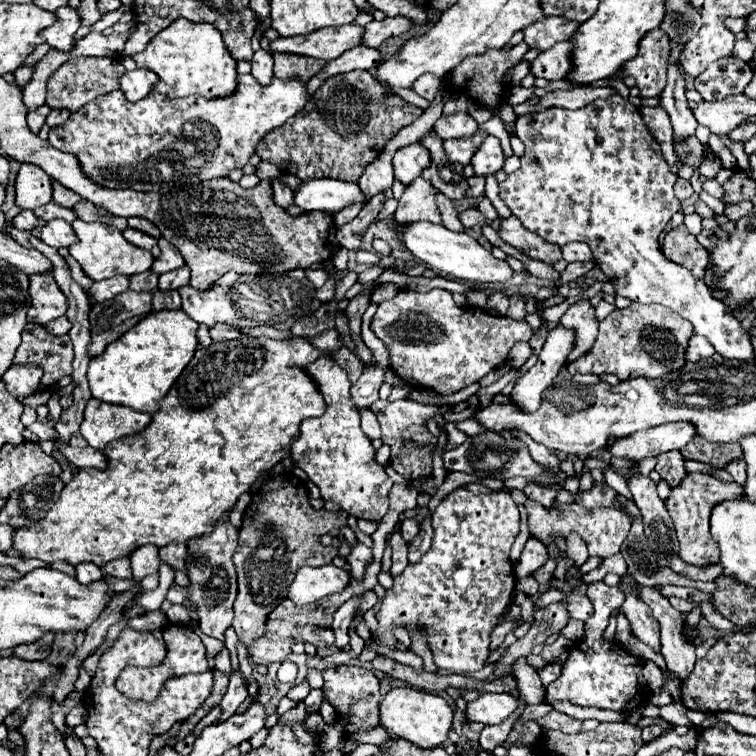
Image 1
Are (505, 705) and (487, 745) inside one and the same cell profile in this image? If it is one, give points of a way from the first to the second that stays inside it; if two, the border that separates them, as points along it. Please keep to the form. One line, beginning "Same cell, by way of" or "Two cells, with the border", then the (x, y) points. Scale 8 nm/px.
Two cells, with the border (486, 725), (501, 724), (509, 716), (512, 716), (512, 714), (514, 714), (514, 712), (516, 712), (517, 708), (519, 707), (519, 700)

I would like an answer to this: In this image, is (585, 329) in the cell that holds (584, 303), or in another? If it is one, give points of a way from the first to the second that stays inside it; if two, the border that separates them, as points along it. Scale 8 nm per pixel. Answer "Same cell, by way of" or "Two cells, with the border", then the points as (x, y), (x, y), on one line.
Same cell, by way of (578, 320)

